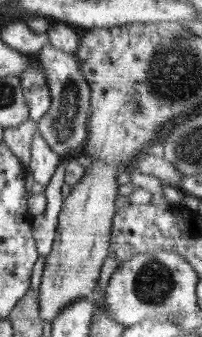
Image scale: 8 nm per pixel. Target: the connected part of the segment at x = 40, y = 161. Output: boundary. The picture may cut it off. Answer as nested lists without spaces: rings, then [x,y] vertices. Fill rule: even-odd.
[[[40,131],[34,135],[34,143],[30,146],[29,169],[32,177],[43,186],[47,186],[56,173],[56,168],[60,165],[62,157],[44,141]]]

